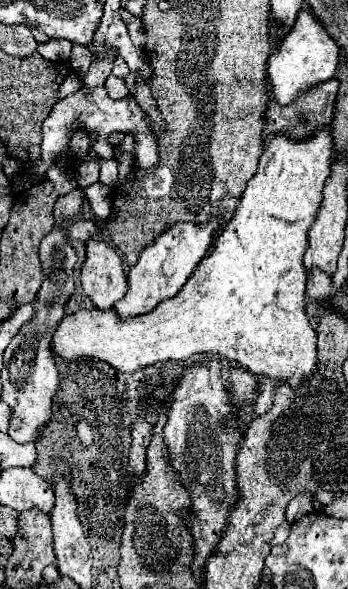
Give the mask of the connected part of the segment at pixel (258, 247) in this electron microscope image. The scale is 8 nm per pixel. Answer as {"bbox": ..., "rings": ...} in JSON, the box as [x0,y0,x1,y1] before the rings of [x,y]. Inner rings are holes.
{"bbox":[53,127,331,385],"rings":[[[331,127],[317,131],[311,139],[301,143],[293,143],[285,135],[275,135],[269,139],[259,159],[259,169],[249,179],[239,205],[235,207],[235,215],[221,227],[215,239],[215,251],[199,263],[195,273],[175,297],[159,303],[159,307],[147,315],[133,315],[127,319],[119,317],[119,313],[113,309],[91,309],[65,315],[53,335],[53,351],[63,359],[73,359],[79,355],[95,357],[107,361],[121,373],[133,373],[137,369],[155,365],[157,361],[185,361],[191,355],[211,353],[233,359],[251,373],[277,379],[283,385],[303,385],[303,381],[307,381],[319,367],[317,333],[305,313],[309,299],[305,295],[307,275],[303,267],[303,253],[307,249],[307,231],[321,205],[331,155]]]}

